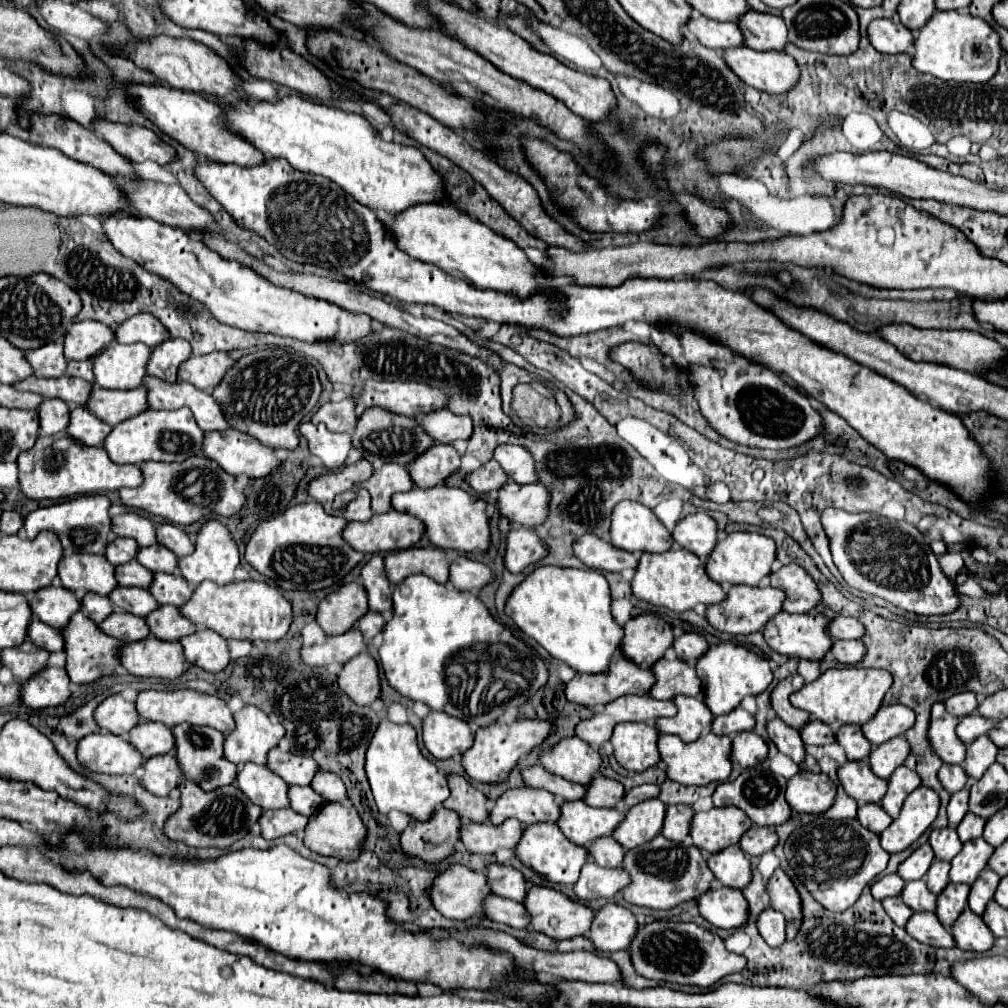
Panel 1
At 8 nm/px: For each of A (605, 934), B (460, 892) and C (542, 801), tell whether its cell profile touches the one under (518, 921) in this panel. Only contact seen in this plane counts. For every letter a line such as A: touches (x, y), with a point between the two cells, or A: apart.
A: apart
B: touches (483, 906)
C: apart

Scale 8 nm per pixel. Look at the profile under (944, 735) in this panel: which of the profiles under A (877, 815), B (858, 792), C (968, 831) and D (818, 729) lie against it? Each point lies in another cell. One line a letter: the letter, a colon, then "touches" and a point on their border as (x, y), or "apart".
A: apart
B: apart
C: apart
D: apart

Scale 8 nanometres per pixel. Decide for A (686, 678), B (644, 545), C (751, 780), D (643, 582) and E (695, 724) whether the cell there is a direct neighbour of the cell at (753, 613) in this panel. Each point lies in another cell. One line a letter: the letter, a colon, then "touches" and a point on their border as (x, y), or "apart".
A: apart
B: apart
C: apart
D: touches (722, 601)
E: apart

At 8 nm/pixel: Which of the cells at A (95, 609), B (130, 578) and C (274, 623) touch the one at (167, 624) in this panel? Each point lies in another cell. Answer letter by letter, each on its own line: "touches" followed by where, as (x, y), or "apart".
A: apart
B: apart
C: touches (187, 618)

